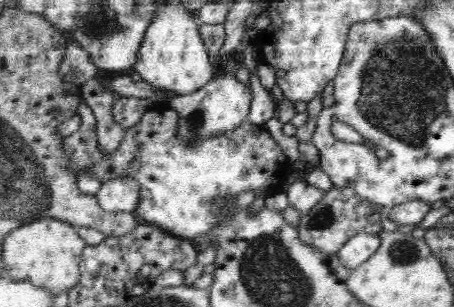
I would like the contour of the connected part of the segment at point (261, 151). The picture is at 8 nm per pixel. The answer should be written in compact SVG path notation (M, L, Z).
M148 110L135 125L124 130L123 138L113 154L104 154L98 147L97 120L94 120L94 113L82 114L81 122L82 126L80 125L74 134L62 138L63 156L67 158L68 166L64 169L69 169L76 177L87 170L100 182L110 181L110 178L133 178L140 182L139 203L135 210L138 218L144 223L189 240L206 234L219 219L219 206L216 202L220 202L220 198L236 196L247 190L254 191L256 195L263 194L267 198L282 190L288 175L291 174L291 166L294 165L274 141L266 125L254 124L248 121L248 117L234 130L186 145L178 135L178 113L175 110L166 110L166 114L158 110Z

